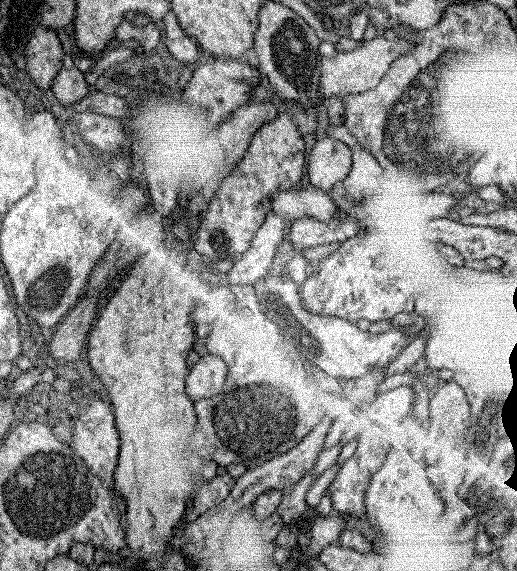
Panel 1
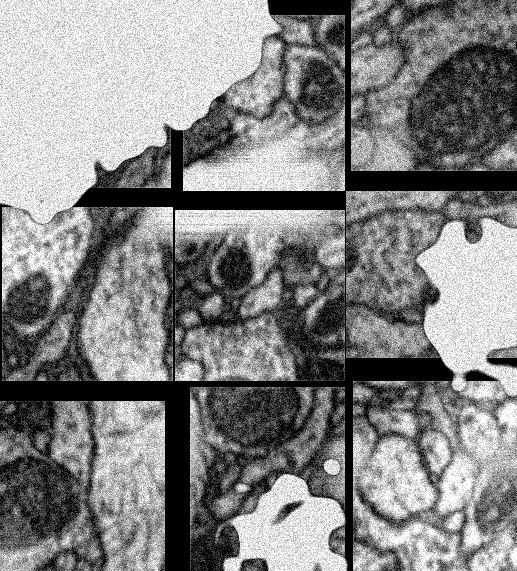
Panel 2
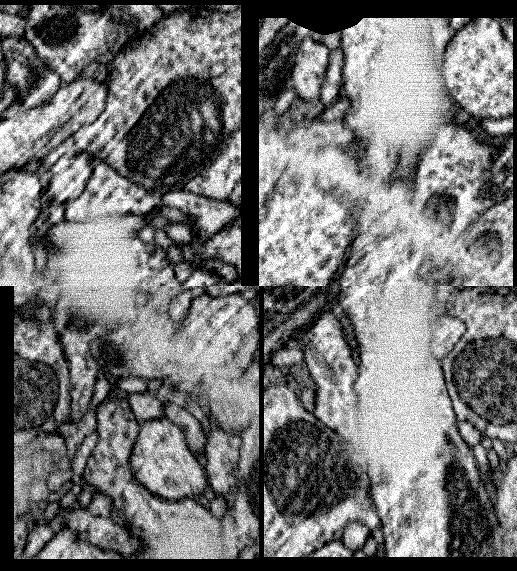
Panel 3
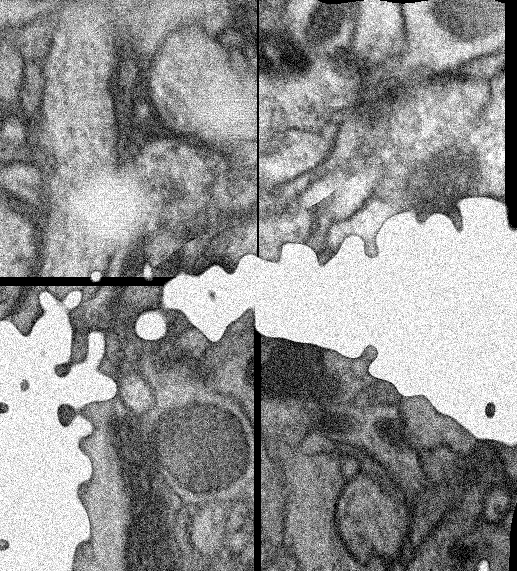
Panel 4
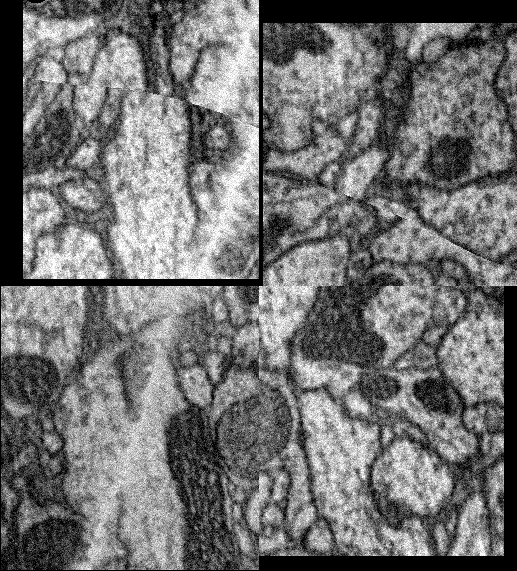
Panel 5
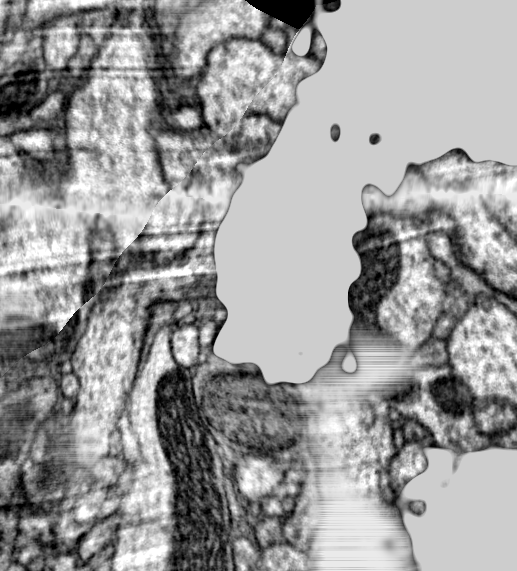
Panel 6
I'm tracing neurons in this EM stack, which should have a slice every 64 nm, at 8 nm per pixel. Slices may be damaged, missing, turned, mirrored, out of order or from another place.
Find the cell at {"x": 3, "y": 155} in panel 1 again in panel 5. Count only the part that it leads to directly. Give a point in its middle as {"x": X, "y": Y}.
{"x": 28, "y": 215}

